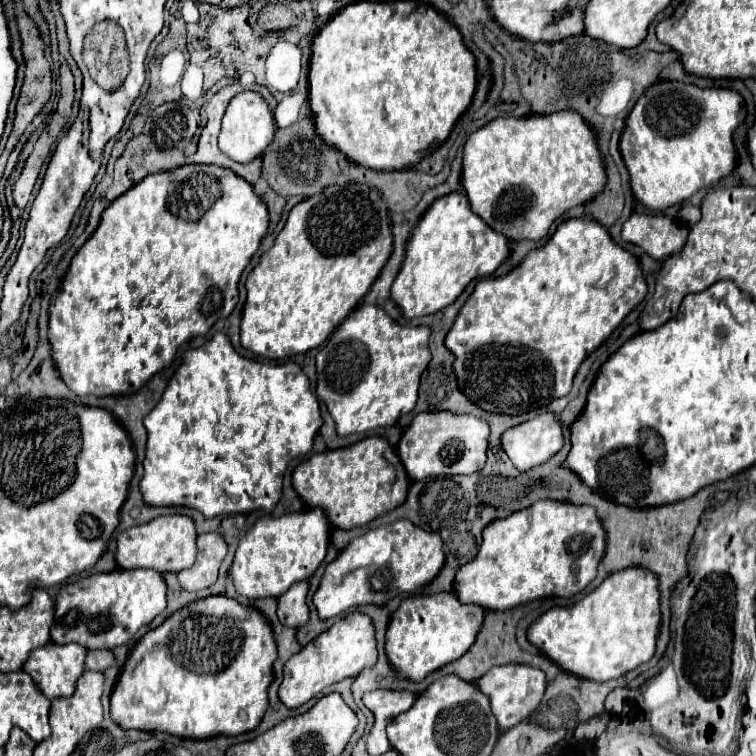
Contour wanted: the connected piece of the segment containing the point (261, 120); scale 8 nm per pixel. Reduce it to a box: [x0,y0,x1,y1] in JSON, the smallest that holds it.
[219,91,277,163]

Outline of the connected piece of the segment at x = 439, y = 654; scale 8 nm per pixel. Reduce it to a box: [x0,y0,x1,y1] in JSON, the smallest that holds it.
[387,591,485,681]

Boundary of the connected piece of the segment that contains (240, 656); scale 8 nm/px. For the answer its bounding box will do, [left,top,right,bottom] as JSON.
[111,595,277,739]

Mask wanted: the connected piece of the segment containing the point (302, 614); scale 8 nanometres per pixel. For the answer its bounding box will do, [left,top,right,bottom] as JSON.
[277,581,309,629]

